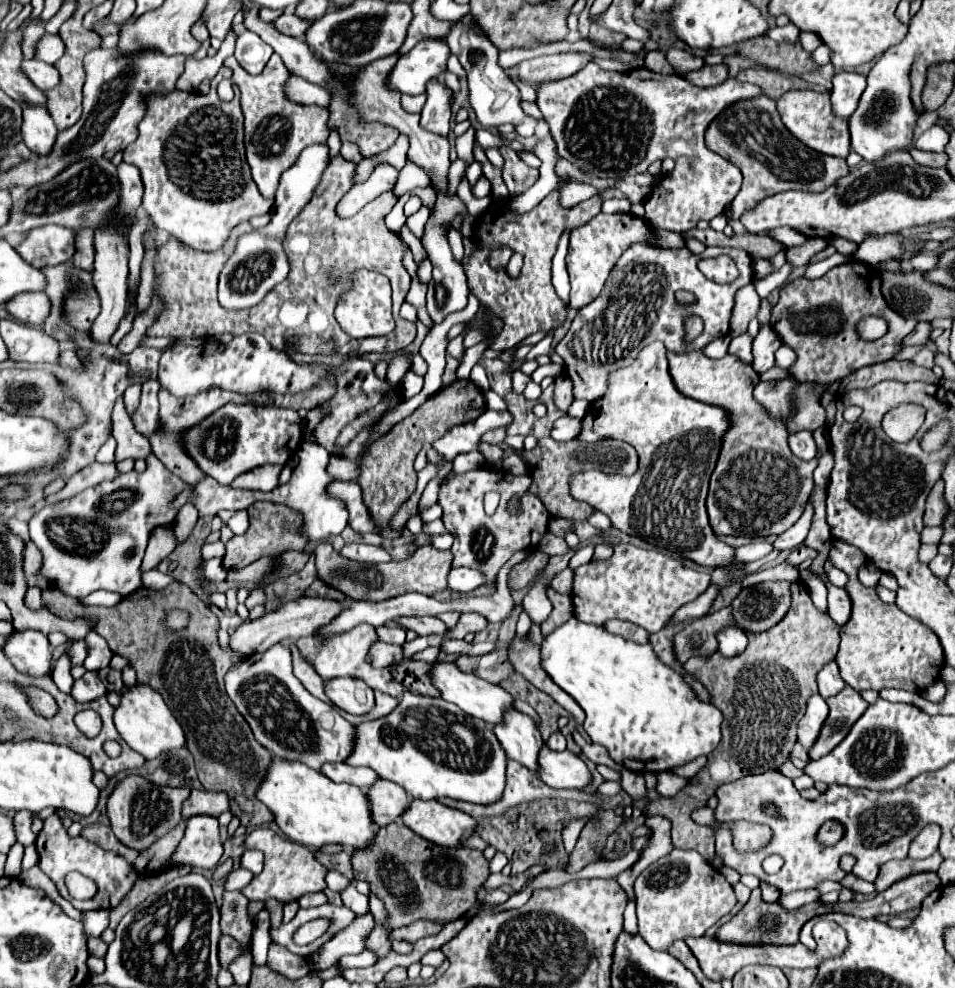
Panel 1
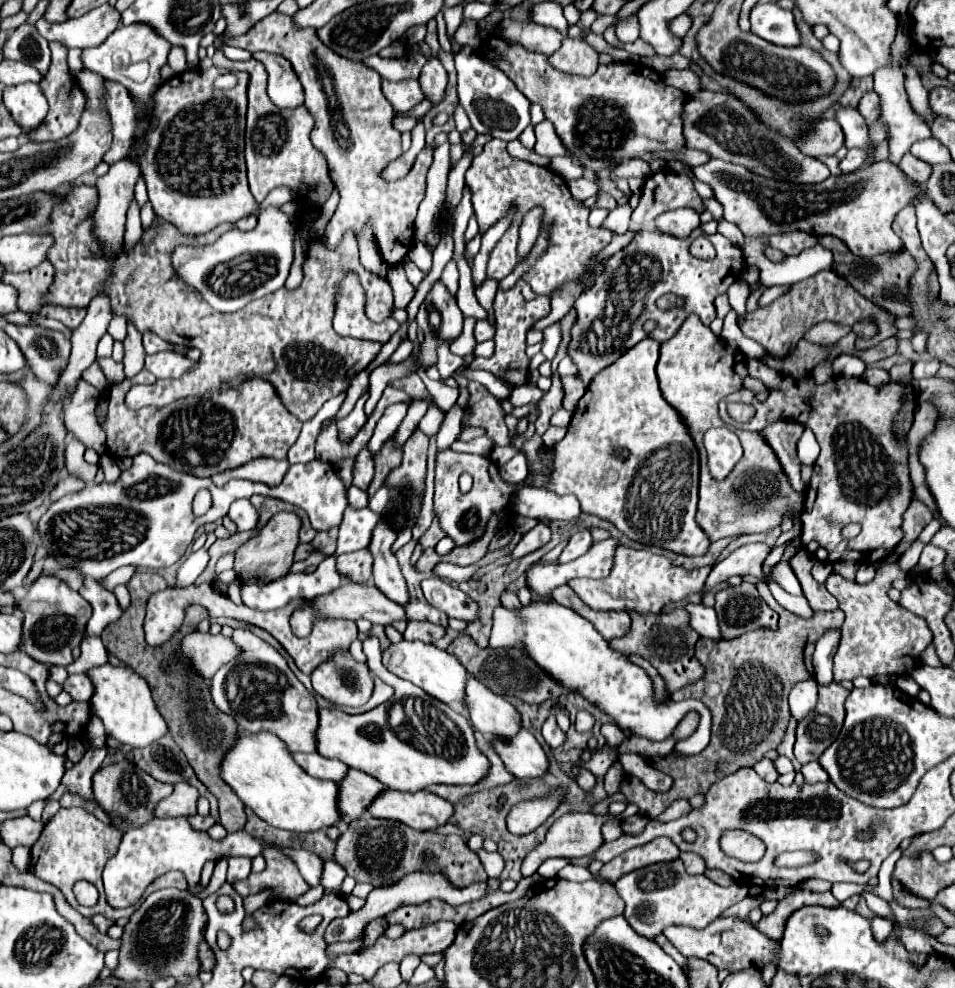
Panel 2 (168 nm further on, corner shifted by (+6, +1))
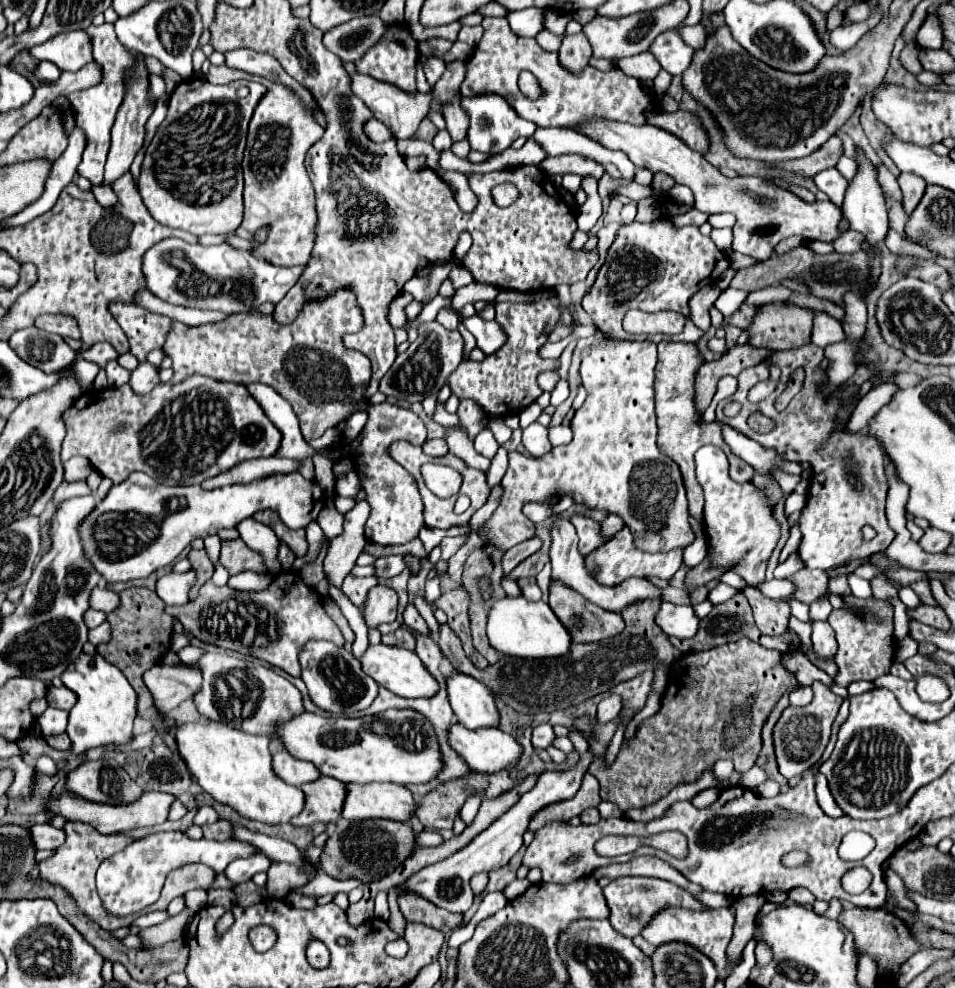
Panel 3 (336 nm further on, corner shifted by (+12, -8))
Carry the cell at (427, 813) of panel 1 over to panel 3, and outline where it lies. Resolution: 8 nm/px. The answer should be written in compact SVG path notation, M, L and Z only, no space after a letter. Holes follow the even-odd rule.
M348 783L346 787L346 803L342 805L342 817L348 821L356 819L394 819L408 821L416 801L412 793L394 783Z

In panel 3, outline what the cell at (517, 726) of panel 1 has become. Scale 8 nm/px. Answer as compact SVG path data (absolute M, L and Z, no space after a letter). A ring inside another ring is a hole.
M452 673L446 677L446 689L450 707L464 727L478 729L498 725L494 697L484 683L464 673Z

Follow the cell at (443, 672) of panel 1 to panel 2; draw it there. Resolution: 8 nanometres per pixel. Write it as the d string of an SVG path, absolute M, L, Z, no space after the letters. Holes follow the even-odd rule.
M402 640L400 644L392 644L386 652L382 652L382 662L392 674L410 680L440 702L450 706L464 706L464 686L468 684L468 674L458 658L446 650L440 650L434 644Z

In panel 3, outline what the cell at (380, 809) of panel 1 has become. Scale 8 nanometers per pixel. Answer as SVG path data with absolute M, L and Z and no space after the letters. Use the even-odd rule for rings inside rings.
M318 777L316 781L302 783L300 787L306 795L306 807L302 815L290 819L292 825L312 825L316 821L336 823L342 813L342 803L346 799L346 783L332 777Z

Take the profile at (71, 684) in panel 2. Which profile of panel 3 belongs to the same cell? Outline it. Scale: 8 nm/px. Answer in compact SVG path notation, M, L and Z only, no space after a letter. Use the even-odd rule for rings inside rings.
M50 687L48 693L46 693L46 701L48 701L50 707L70 711L74 707L74 703L76 703L76 695L70 689L66 689L66 687L60 687L60 689Z

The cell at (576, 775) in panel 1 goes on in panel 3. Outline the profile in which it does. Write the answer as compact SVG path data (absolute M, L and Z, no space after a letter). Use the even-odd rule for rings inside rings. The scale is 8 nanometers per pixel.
M454 723L448 729L448 743L472 771L484 773L502 771L504 767L516 763L522 755L518 741L496 727L480 727L478 731L470 731L462 727L462 723Z

